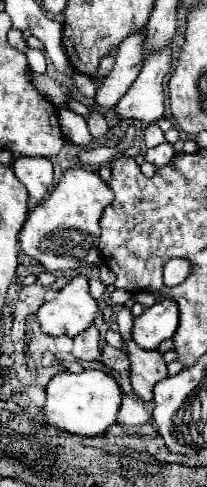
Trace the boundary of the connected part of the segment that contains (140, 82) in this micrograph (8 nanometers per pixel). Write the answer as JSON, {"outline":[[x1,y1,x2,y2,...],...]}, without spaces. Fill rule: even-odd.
{"outline":[[171,43,163,51,149,53,145,59,139,77,115,105,115,115,121,121,139,119,155,123,163,117,163,79,171,71]]}

